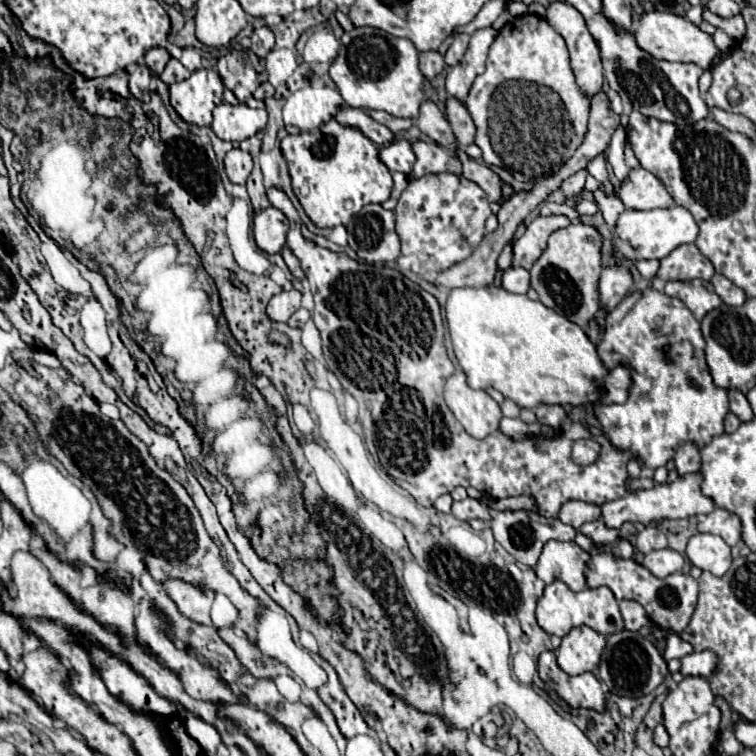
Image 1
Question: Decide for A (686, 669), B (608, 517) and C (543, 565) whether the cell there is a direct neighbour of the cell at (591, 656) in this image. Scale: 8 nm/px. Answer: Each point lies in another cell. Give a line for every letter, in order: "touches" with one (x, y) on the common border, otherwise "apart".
A: apart
B: apart
C: apart

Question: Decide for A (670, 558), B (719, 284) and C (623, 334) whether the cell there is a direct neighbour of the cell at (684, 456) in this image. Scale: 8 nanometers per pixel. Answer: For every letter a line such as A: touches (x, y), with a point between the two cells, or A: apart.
A: apart
B: apart
C: touches (685, 443)

